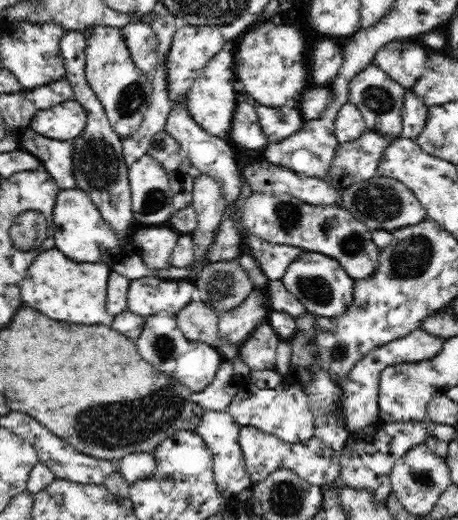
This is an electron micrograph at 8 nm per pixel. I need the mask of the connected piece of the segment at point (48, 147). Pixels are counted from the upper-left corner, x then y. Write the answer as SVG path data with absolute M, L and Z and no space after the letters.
M30 127L19 136L20 147L40 159L42 169L56 180L61 190L75 187L71 142L44 137Z

